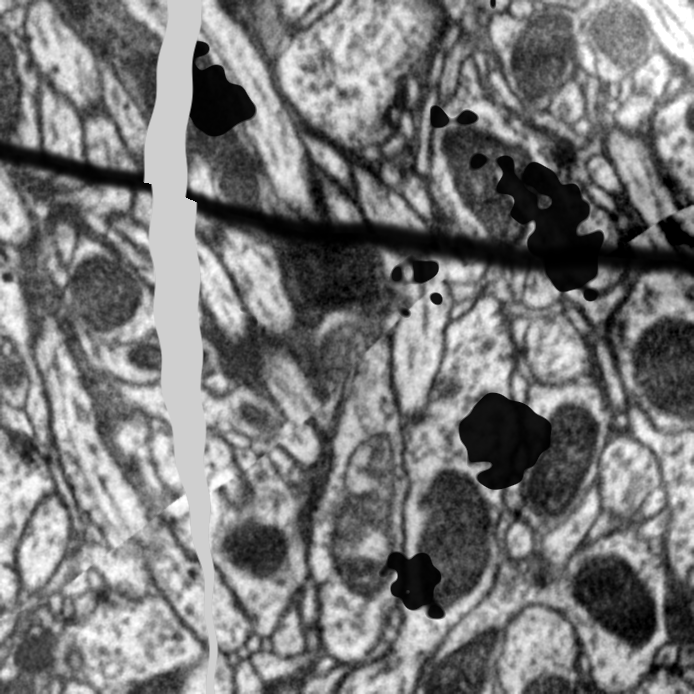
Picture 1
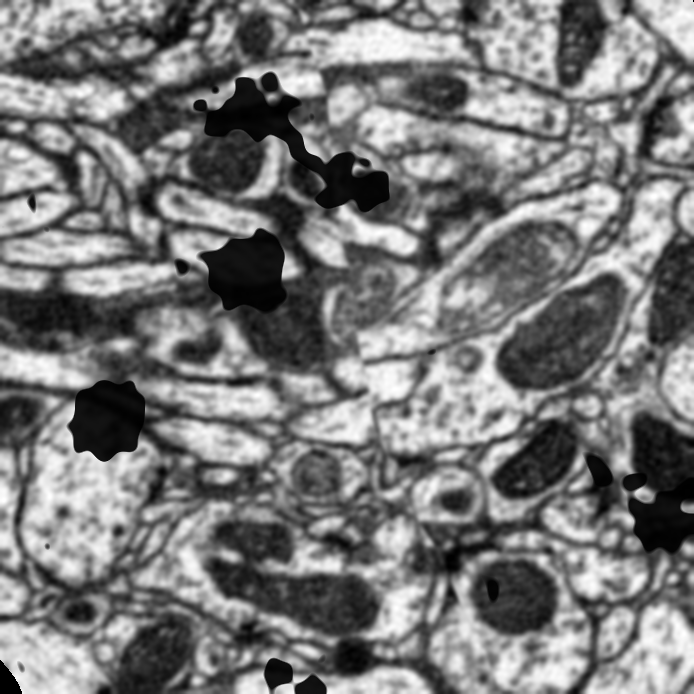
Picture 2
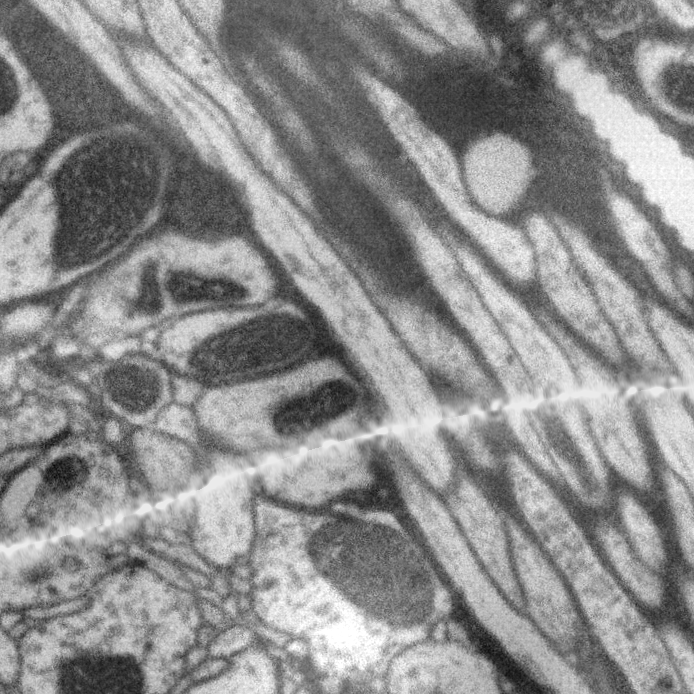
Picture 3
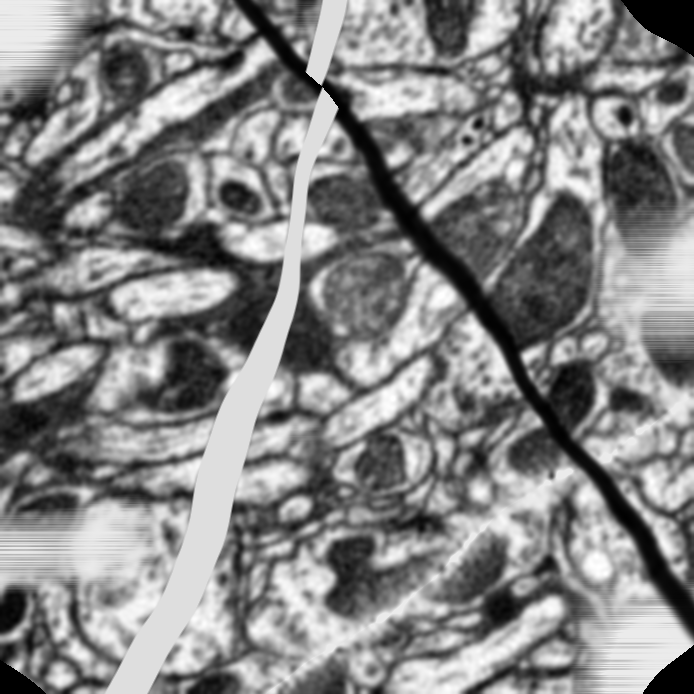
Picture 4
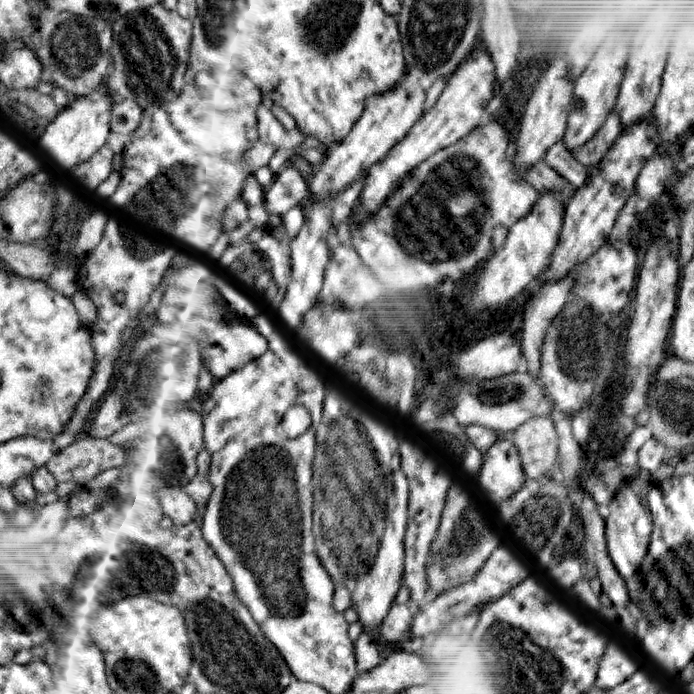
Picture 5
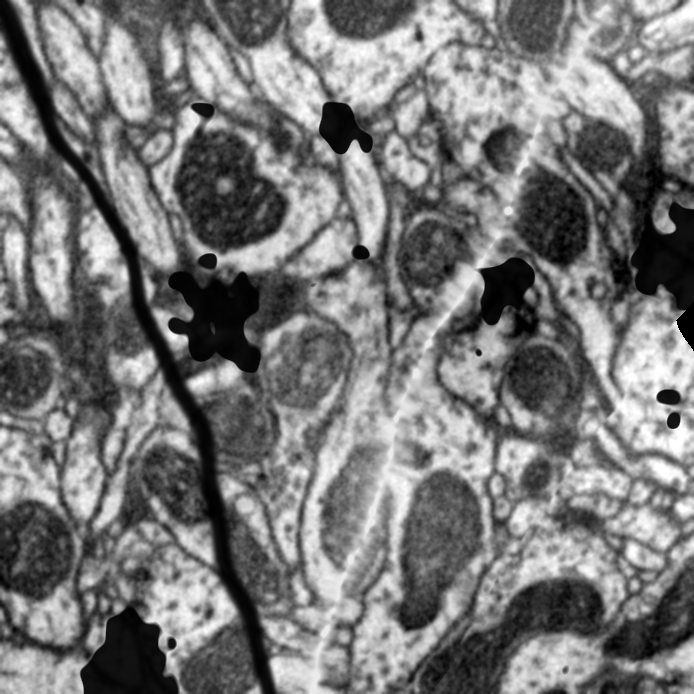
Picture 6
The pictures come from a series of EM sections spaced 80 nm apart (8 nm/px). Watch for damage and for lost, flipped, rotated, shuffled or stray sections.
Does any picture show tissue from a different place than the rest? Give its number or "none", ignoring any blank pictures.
3

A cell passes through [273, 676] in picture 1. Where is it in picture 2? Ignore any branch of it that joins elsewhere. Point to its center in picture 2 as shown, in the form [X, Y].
[607, 154]

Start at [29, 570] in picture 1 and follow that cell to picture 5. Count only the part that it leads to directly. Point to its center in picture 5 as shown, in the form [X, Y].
[628, 528]

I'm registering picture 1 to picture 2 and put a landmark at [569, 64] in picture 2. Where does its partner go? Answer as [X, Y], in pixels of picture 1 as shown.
[188, 668]

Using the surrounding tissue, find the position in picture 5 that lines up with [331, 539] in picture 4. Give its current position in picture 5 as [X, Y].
[238, 191]

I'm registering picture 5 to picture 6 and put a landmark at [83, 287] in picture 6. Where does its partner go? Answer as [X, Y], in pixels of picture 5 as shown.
[628, 315]

